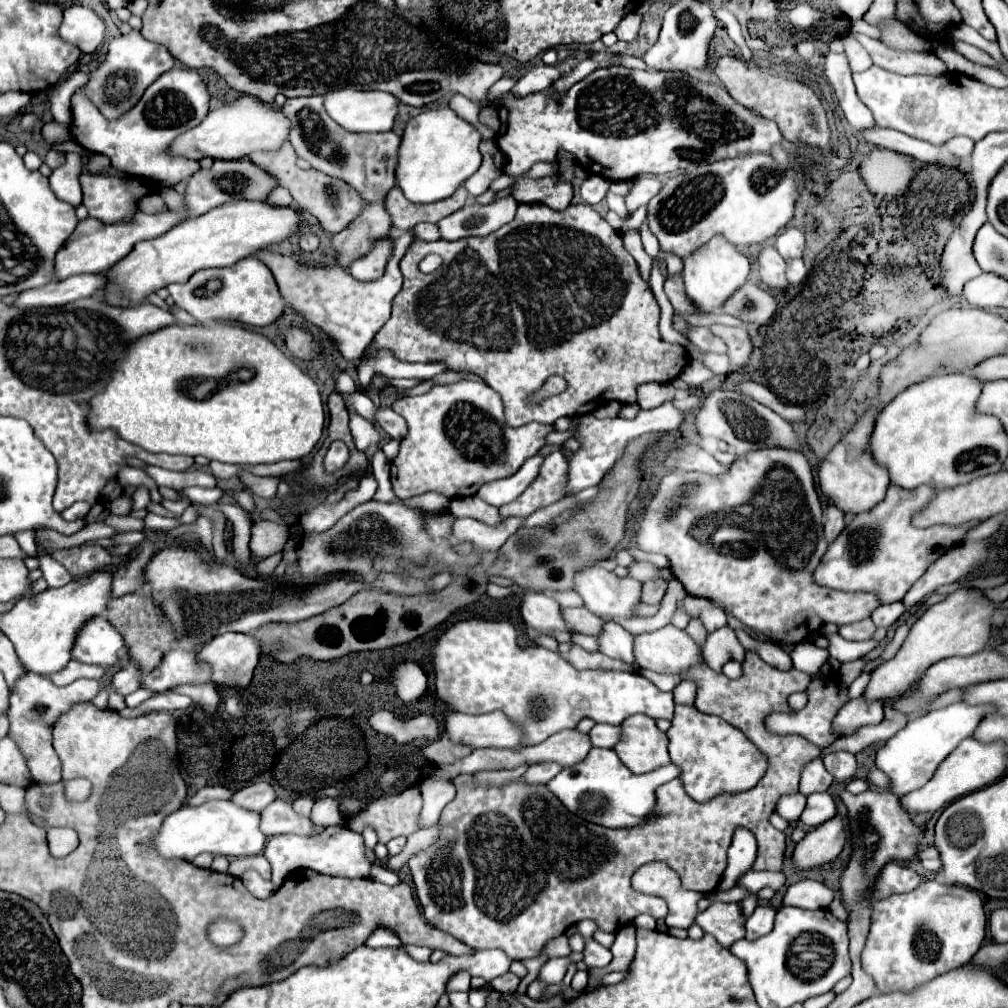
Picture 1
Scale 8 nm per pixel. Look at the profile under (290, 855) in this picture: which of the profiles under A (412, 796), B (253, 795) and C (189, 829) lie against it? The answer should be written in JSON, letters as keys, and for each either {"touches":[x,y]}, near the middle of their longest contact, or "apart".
{"A":{"touches":[353,829]},"B":"apart","C":{"touches":[266,845]}}

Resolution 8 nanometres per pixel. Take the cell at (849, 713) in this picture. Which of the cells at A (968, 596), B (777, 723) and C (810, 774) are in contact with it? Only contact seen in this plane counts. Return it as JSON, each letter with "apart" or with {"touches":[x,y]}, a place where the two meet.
{"A":{"touches":[872,699]},"B":{"touches":[835,718]},"C":"apart"}

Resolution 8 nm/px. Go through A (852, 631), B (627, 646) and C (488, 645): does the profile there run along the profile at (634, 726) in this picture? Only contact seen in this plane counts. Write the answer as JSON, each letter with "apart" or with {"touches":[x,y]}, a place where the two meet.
{"A":"apart","B":"apart","C":{"touches":[639,713]}}

